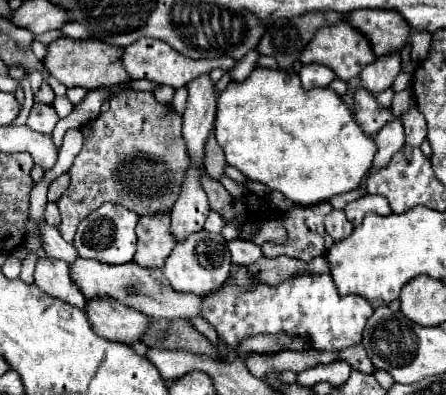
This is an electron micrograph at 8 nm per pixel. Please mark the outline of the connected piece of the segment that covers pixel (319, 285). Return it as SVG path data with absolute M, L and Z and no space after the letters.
M298 275L282 285L258 285L252 293L234 295L234 291L216 291L206 299L202 317L216 329L232 349L238 341L256 333L292 333L308 339L314 349L330 351L358 345L362 331L374 309L358 295L340 295L330 275Z

